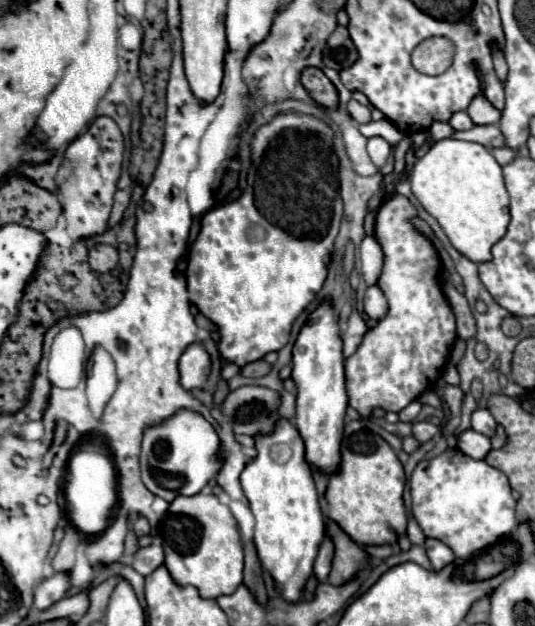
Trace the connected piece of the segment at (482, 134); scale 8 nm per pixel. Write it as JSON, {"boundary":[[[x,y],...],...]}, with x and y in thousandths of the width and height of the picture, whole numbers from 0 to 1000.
{"boundary":[[[905,200],[905,203],[882,203],[875,209],[852,209],[845,222],[867,222],[867,225],[890,225],[905,235],[942,235],[942,219],[931,206],[931,200]]]}

